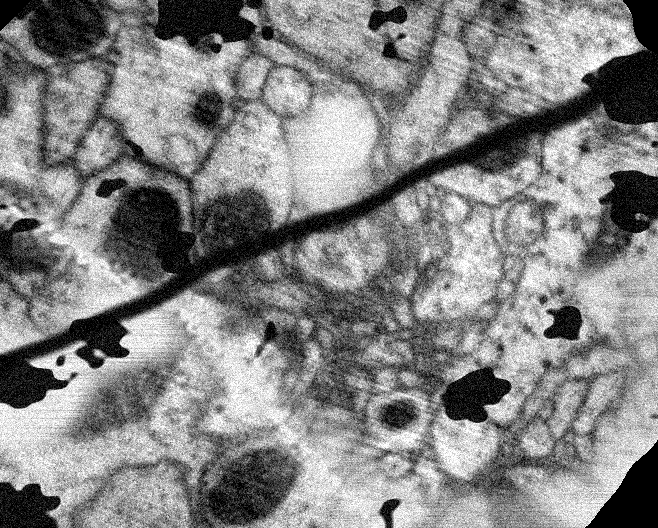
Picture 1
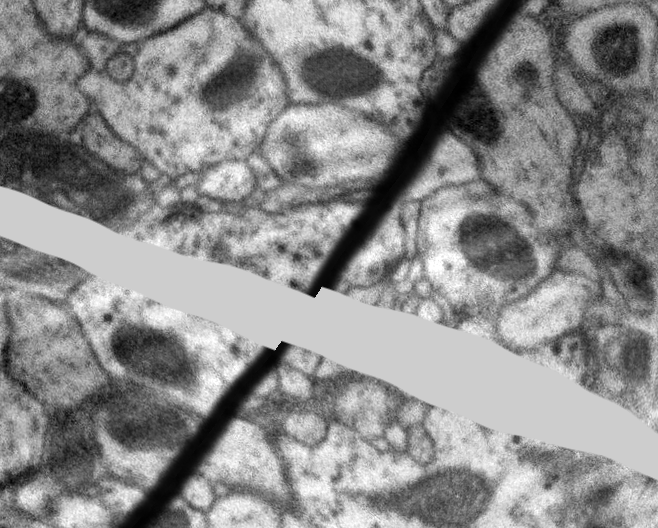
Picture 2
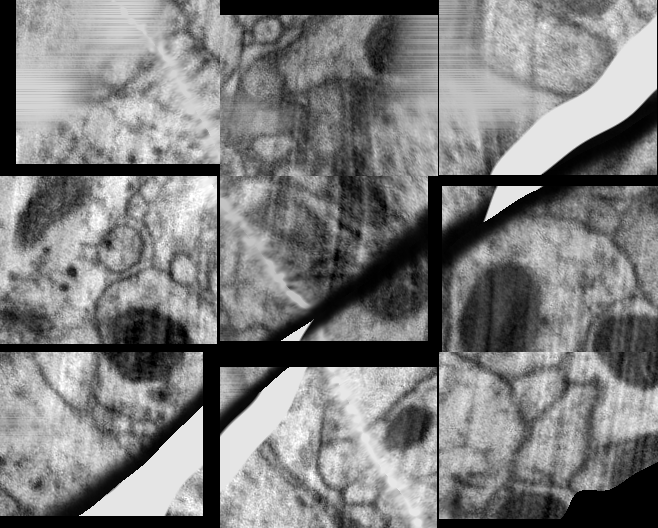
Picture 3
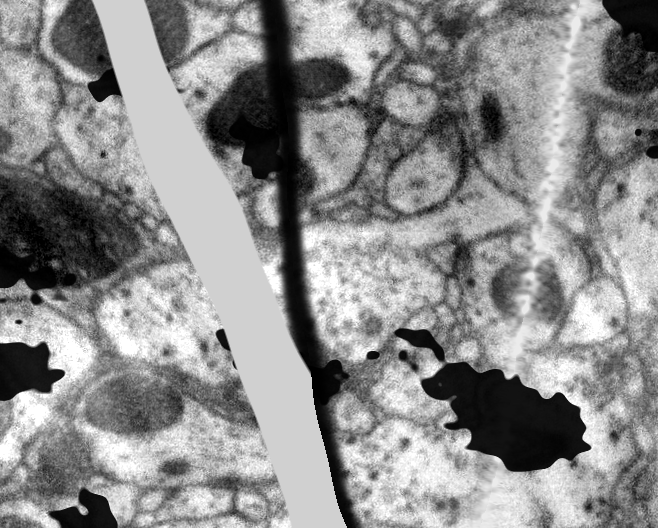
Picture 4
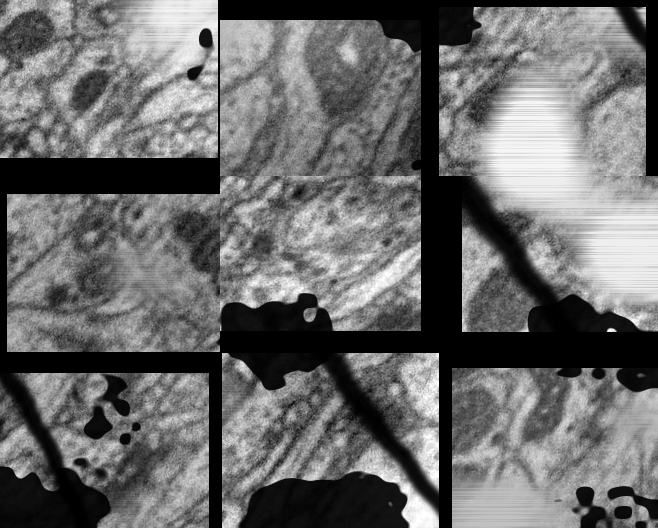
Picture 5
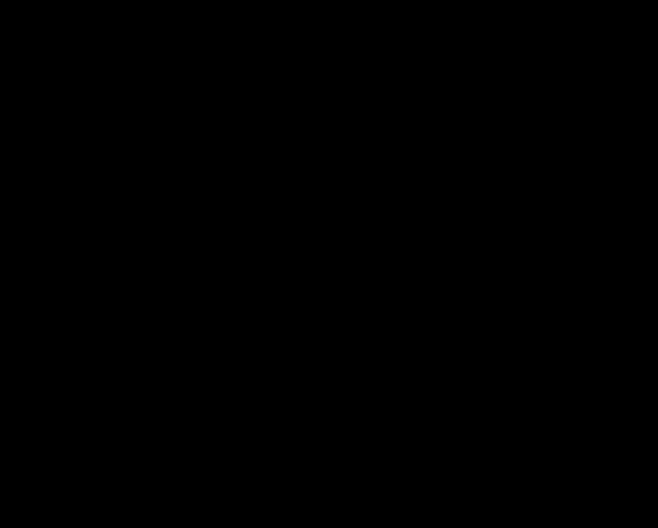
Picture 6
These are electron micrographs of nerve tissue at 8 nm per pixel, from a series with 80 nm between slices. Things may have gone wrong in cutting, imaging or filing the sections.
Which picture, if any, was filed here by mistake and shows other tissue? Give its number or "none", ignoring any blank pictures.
5

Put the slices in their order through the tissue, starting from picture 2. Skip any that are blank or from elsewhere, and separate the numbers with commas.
2, 4, 3, 1

